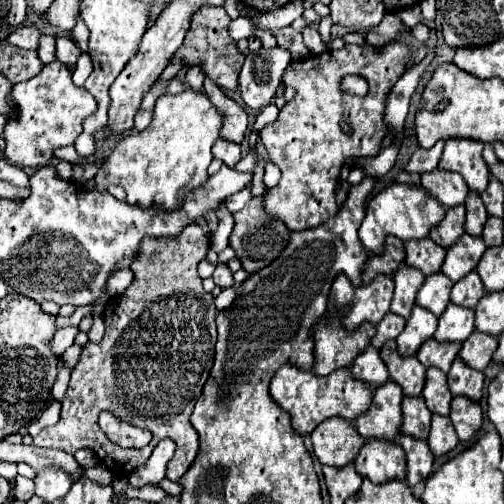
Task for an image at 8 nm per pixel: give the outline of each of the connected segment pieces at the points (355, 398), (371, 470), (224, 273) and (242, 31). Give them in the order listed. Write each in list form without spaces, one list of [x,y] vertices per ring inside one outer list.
[[[284,364],[270,382],[270,396],[280,408],[284,408],[292,416],[292,426],[302,436],[306,436],[322,420],[332,416],[354,420],[370,406],[372,390],[362,380],[356,380],[350,368],[340,368],[340,372],[332,372],[332,376],[316,376],[314,372],[294,368],[294,364]]]
[[[366,440],[354,468],[360,476],[370,478],[374,484],[388,480],[404,480],[406,476],[406,456],[402,446],[388,444],[388,440]]]
[[[216,264],[216,270],[214,270],[214,282],[216,286],[220,288],[228,288],[228,286],[234,286],[234,280],[232,280],[232,272],[228,268],[228,264]]]
[[[239,16],[232,20],[229,25],[229,32],[235,32],[235,40],[249,38],[254,35],[253,19]]]

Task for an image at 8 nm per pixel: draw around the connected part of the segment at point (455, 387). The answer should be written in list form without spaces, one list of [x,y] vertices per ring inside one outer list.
[[[460,356],[454,360],[450,372],[448,372],[448,386],[454,396],[468,396],[470,400],[482,398],[482,386],[484,386],[484,374],[478,370],[468,368]]]

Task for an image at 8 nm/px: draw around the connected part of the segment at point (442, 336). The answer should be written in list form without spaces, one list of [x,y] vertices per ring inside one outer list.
[[[448,304],[438,318],[434,338],[440,342],[464,342],[474,332],[474,310]]]

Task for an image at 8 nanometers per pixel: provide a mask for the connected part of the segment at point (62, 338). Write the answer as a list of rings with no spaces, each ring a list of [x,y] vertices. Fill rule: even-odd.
[[[74,326],[60,328],[60,330],[56,332],[56,338],[52,340],[52,348],[54,348],[54,352],[56,352],[58,356],[62,356],[62,352],[74,344],[76,334],[78,334],[78,328],[74,328]]]

